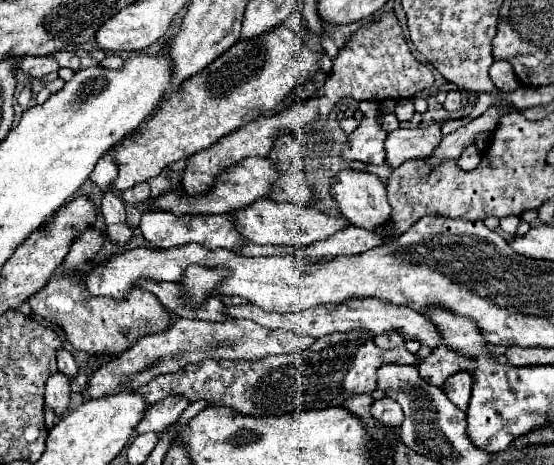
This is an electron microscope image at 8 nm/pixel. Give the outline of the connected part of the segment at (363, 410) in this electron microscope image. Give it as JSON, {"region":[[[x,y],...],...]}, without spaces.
{"region":[[[356,394],[354,398],[348,398],[348,400],[344,402],[344,406],[346,406],[350,412],[354,412],[356,416],[360,416],[368,426],[374,426],[374,420],[372,420],[372,416],[370,416],[370,406],[372,406],[372,402],[374,402],[374,398],[372,398],[370,394]]]}

